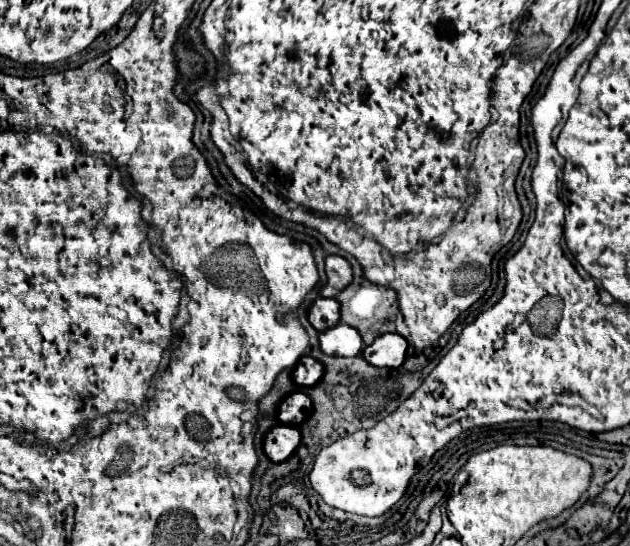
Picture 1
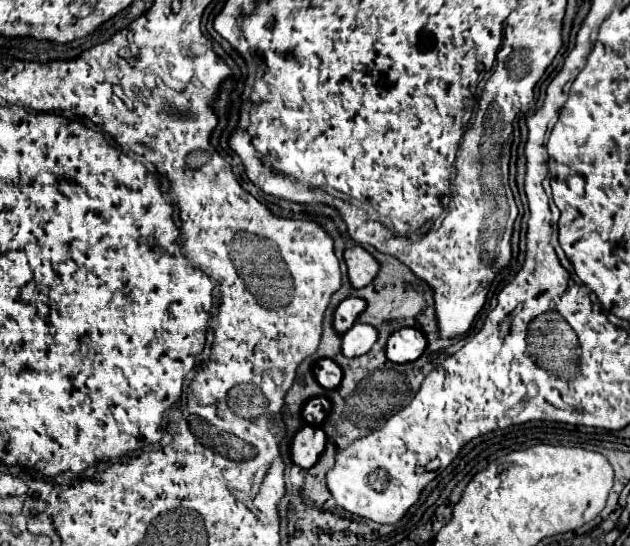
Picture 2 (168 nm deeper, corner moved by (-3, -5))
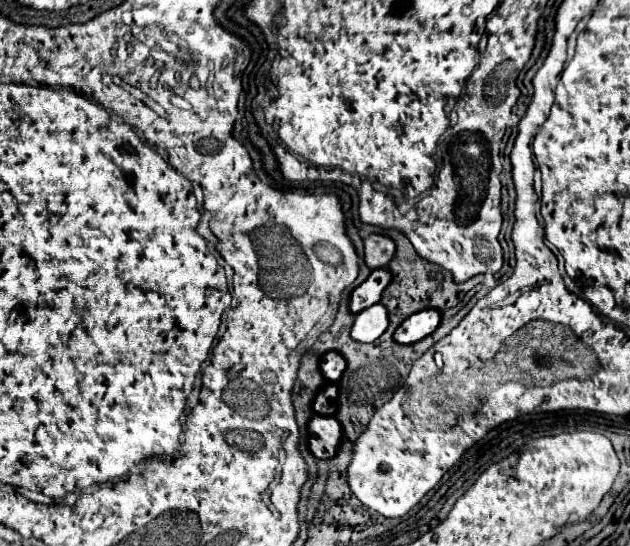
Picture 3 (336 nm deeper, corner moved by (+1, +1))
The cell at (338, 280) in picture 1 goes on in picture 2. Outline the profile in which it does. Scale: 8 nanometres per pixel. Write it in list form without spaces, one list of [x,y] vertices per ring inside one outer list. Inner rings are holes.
[[[359,245],[347,247],[343,253],[345,265],[347,265],[347,275],[349,275],[349,285],[351,289],[361,289],[369,285],[379,269],[377,261]]]

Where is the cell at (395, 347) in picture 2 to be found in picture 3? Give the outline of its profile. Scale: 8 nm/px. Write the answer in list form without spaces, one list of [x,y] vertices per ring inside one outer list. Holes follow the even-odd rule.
[[[423,309],[407,317],[401,327],[395,331],[395,341],[397,343],[415,343],[421,341],[423,337],[431,335],[441,323],[441,315],[435,309]]]

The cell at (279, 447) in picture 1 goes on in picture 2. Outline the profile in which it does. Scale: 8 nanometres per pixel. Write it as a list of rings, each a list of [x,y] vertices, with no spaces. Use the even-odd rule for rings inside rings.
[[[303,425],[289,445],[289,457],[295,465],[309,469],[315,465],[319,455],[325,449],[325,433],[321,427]]]

